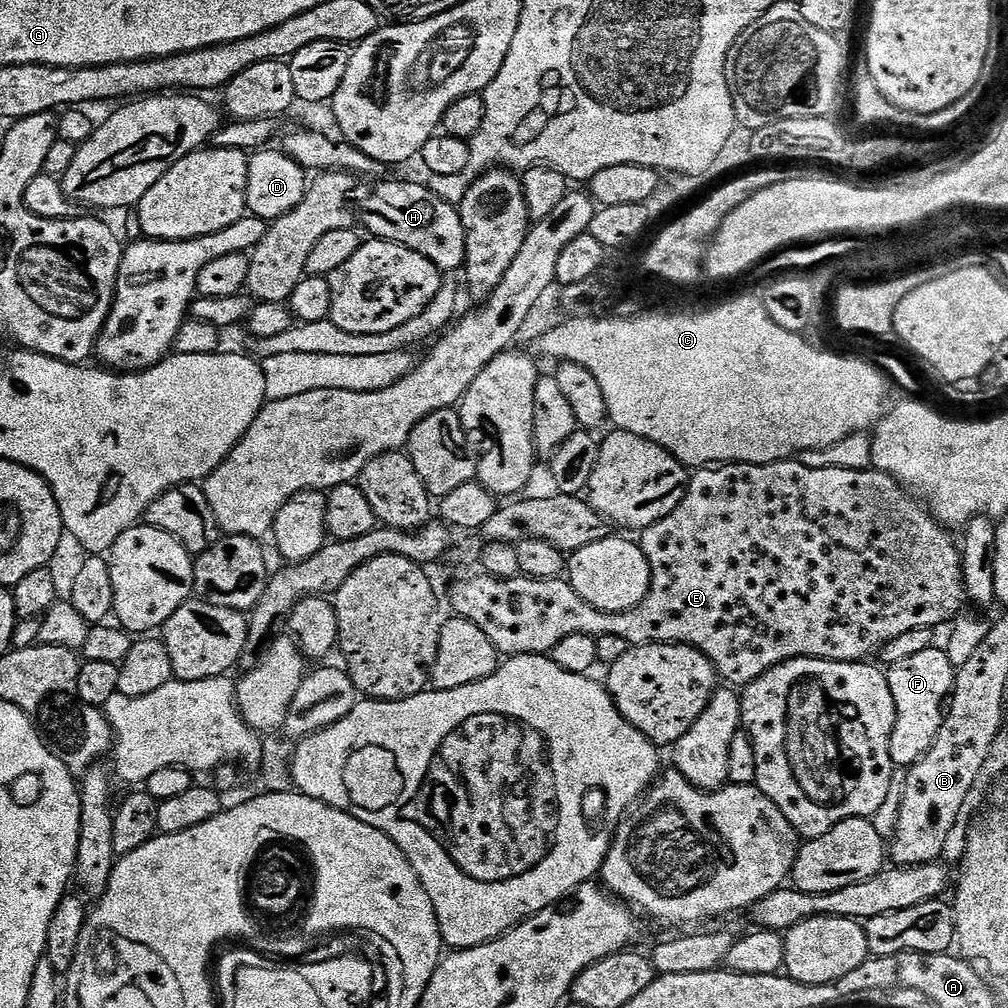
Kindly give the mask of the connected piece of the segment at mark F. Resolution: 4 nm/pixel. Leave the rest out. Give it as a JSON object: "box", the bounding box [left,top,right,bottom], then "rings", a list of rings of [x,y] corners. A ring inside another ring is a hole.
{"box":[887,646,958,770],"rings":[[[933,646],[922,650],[922,654],[913,654],[906,658],[906,662],[898,662],[887,669],[888,685],[890,694],[894,694],[894,706],[896,707],[896,721],[890,738],[890,758],[897,769],[907,770],[913,764],[917,764],[934,746],[938,738],[938,730],[944,725],[946,715],[946,701],[951,697],[952,685],[956,682],[958,669],[951,664],[945,649]]]}

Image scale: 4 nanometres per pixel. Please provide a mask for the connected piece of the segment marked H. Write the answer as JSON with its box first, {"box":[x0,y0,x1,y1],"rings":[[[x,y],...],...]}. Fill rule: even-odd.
{"box":[358,179,465,274],"rings":[[[385,179],[364,201],[358,204],[358,220],[364,223],[363,231],[369,237],[378,240],[389,240],[395,244],[406,246],[422,258],[432,262],[441,273],[448,274],[454,270],[459,271],[465,260],[465,230],[461,225],[461,216],[459,209],[445,200],[438,198],[432,192],[427,183],[424,184],[407,184],[404,180]]]}

